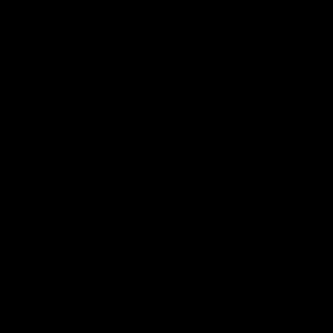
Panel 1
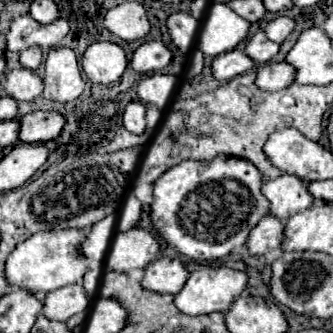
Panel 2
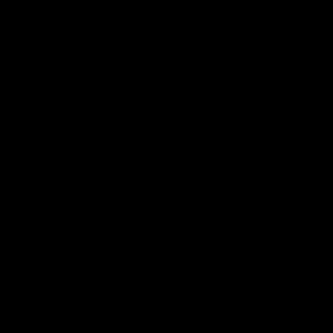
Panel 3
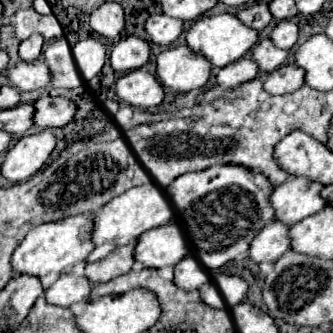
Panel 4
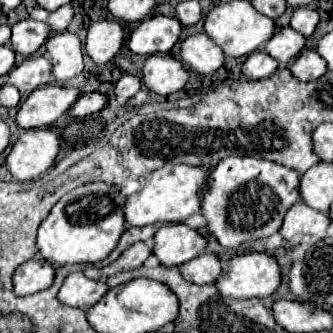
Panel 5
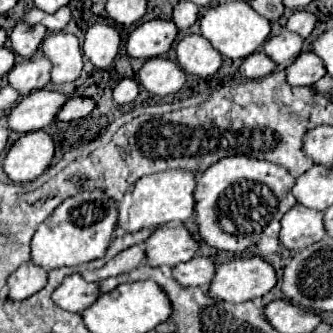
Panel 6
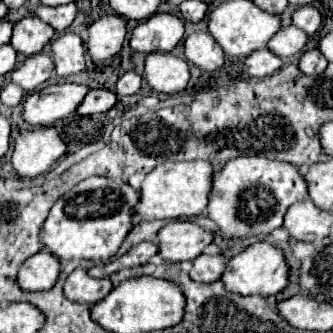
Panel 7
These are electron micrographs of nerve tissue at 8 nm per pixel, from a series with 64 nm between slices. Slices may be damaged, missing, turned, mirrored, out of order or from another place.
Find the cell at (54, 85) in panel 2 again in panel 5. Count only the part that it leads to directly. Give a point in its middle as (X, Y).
(66, 51)

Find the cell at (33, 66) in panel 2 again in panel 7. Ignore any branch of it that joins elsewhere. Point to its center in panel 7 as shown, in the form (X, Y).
(31, 35)

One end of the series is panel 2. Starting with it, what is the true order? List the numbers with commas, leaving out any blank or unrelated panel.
2, 4, 6, 5, 7

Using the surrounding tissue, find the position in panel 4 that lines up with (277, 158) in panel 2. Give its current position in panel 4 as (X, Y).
(280, 165)

